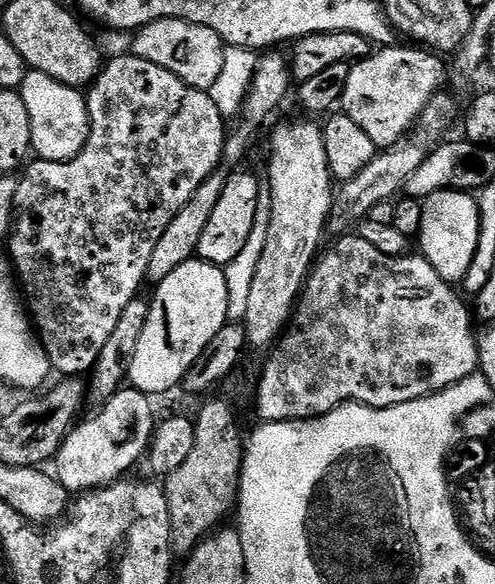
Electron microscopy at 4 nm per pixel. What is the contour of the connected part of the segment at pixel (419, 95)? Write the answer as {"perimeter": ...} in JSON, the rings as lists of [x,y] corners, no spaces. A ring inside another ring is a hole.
{"perimeter":[[[393,44],[377,49],[369,53],[368,57],[355,63],[348,71],[344,95],[340,97],[342,113],[350,116],[350,120],[354,120],[354,124],[358,124],[358,128],[362,128],[362,132],[366,132],[370,140],[374,140],[377,148],[393,146],[395,142],[400,142],[407,137],[424,110],[432,103],[432,99],[441,93],[440,85],[444,82],[446,62],[443,57],[424,48],[409,48],[407,45],[404,45],[405,47],[400,45]]]}

